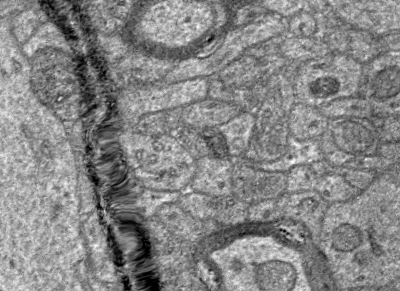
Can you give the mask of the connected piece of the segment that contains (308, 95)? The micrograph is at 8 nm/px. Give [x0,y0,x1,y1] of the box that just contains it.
[294,53,363,109]

